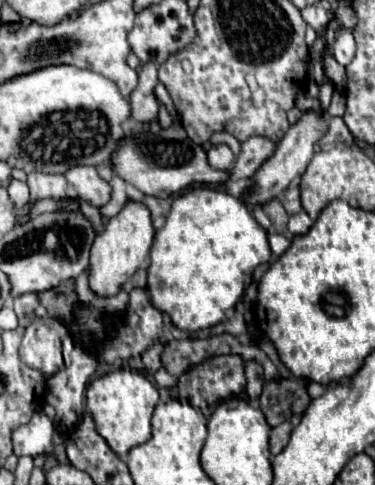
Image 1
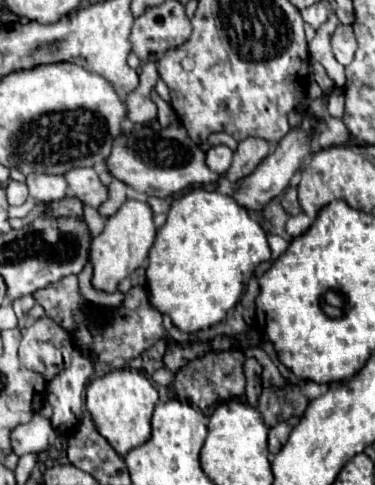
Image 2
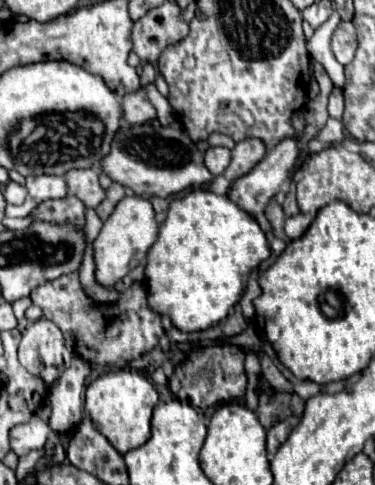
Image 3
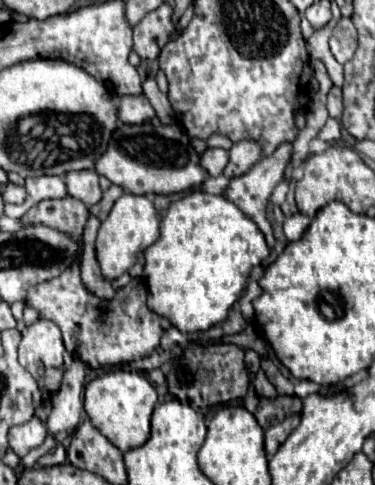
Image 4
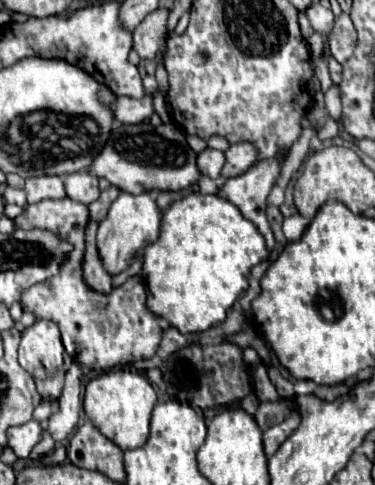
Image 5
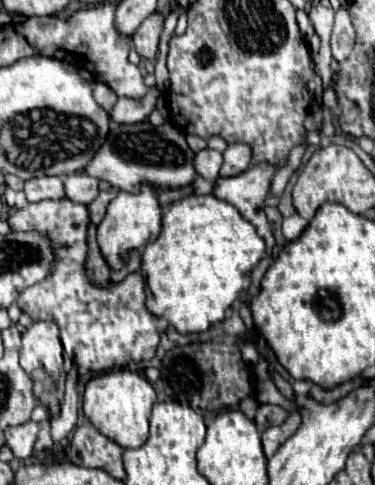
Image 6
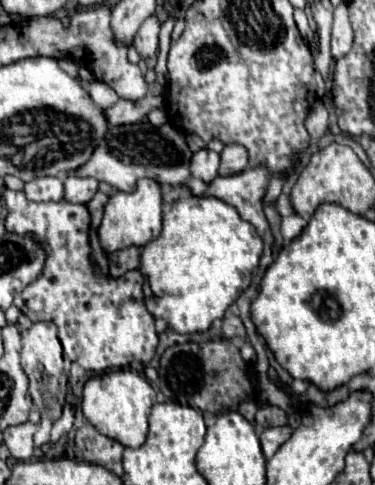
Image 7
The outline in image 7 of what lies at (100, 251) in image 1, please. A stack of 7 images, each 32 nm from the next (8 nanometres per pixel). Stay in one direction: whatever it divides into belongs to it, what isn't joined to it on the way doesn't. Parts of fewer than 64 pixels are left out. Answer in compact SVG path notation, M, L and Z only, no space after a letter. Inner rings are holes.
M138 180L136 192L114 192L108 196L104 206L104 218L98 228L100 244L110 254L120 248L138 246L142 248L154 240L162 230L162 192L156 180Z

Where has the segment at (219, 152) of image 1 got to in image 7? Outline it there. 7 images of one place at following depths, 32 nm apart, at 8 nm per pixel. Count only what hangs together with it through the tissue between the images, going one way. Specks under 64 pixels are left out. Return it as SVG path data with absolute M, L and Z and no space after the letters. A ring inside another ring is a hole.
M208 148L192 154L192 176L194 178L210 182L218 176L218 166L220 166L220 156Z

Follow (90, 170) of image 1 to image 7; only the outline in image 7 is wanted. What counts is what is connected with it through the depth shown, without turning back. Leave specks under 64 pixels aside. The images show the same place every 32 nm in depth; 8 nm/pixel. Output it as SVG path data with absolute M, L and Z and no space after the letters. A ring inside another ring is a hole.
M68 176L64 180L64 198L72 204L88 204L98 192L98 180Z

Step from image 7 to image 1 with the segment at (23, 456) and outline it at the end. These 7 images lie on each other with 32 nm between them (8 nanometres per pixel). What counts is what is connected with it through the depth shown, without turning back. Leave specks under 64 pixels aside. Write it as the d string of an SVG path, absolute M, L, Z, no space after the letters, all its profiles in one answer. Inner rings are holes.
M36 412L28 424L12 432L14 454L16 456L50 454L52 452L52 434L54 434L54 422L46 414Z

